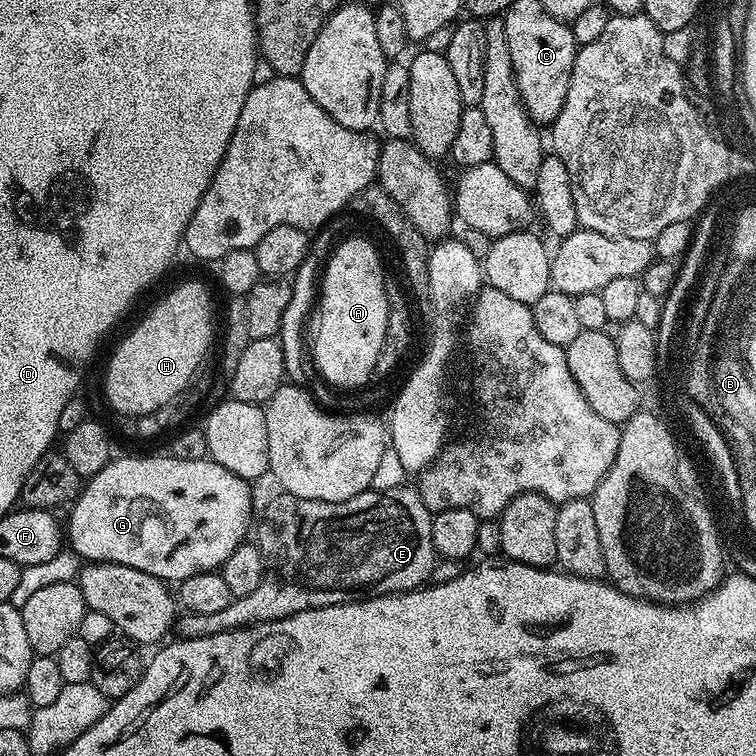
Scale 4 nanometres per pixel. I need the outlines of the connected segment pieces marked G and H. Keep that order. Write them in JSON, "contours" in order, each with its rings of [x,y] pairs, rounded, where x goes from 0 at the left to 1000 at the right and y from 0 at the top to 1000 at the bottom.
{"contours":[[[[217,601],[217,603],[155,602],[135,622],[130,622],[130,627],[115,631],[114,639],[106,647],[106,655],[95,663],[93,676],[89,679],[91,683],[90,693],[87,688],[87,714],[107,742],[160,746],[161,749],[172,749],[177,754],[188,754],[200,762],[208,762],[218,770],[237,770],[257,759],[290,753],[291,747],[299,743],[299,738],[304,738],[304,733],[310,733],[315,721],[324,718],[327,709],[323,708],[327,704],[329,708],[331,694],[336,688],[333,651],[328,646],[332,646],[329,636],[315,632],[315,627],[299,622],[299,616],[294,616],[287,608],[279,606],[246,611],[246,606],[230,606],[226,601]]],[[[249,370],[245,376],[238,376],[234,381],[228,381],[180,430],[175,434],[175,440],[155,458],[148,466],[148,472],[143,476],[143,488],[138,492],[138,524],[143,528],[143,534],[153,545],[160,545],[164,550],[172,550],[172,553],[181,553],[188,549],[198,548],[201,544],[209,542],[210,538],[220,536],[220,532],[225,526],[230,525],[230,521],[235,521],[247,508],[251,505],[254,496],[259,491],[267,487],[271,480],[270,470],[275,466],[275,454],[280,450],[280,397],[275,393],[275,386],[263,376],[259,370]]]]}

